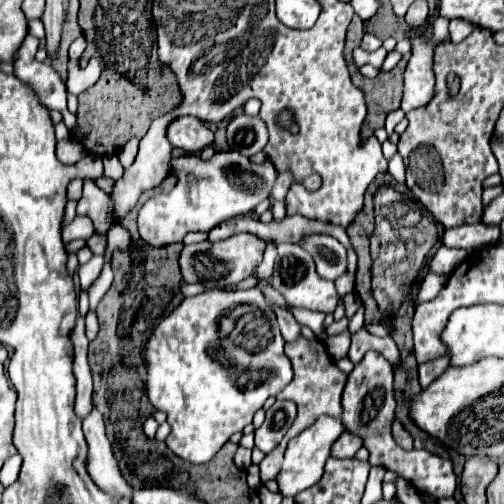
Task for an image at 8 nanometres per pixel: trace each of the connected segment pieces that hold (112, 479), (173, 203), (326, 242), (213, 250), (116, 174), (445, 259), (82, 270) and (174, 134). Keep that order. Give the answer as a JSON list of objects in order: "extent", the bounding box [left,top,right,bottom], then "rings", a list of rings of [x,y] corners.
[{"extent":[83,410,133,502],"rings":[[[93,410],[91,416],[87,416],[83,420],[83,434],[85,434],[87,446],[89,446],[85,466],[87,466],[91,480],[105,494],[109,494],[115,502],[119,502],[121,498],[131,500],[133,488],[129,488],[129,484],[125,484],[125,480],[117,468],[117,462],[111,452],[111,442],[105,436],[103,416],[97,410]]]},{"extent":[139,150,277,246],"rings":[[[237,150],[227,152],[215,152],[209,160],[203,160],[199,154],[181,154],[171,160],[171,176],[177,178],[175,188],[169,194],[157,194],[155,198],[149,198],[139,212],[139,234],[149,246],[167,246],[173,242],[181,242],[187,232],[209,232],[217,224],[241,216],[245,212],[251,212],[261,200],[269,198],[273,180],[277,178],[277,170],[271,160],[267,160],[263,166],[253,164],[247,156],[239,154]]]},{"extent":[301,234,347,280],"rings":[[[309,234],[303,238],[301,248],[313,256],[317,274],[325,280],[335,280],[347,268],[347,252],[343,244],[329,234]]]},{"extent":[179,232,265,288],"rings":[[[249,232],[235,234],[231,238],[219,240],[219,242],[199,242],[199,252],[191,254],[191,250],[183,250],[179,256],[179,268],[181,276],[187,284],[203,284],[207,288],[225,288],[231,284],[239,284],[243,278],[251,276],[255,268],[261,264],[265,250],[265,242]]]},{"extent":[102,154,124,180],"rings":[[[109,154],[102,157],[104,165],[104,174],[113,179],[118,180],[123,176],[124,169],[119,161],[117,154]]]},{"extent":[429,246,467,274],"rings":[[[441,246],[437,250],[437,254],[433,256],[429,268],[435,274],[451,274],[453,268],[457,268],[457,264],[461,264],[461,260],[465,260],[465,256],[467,256],[467,252],[461,250],[461,248]]]},{"extent":[79,256,103,288],"rings":[[[93,256],[87,264],[79,266],[79,284],[81,288],[89,288],[91,282],[101,274],[101,268],[103,268],[103,256]]]},{"extent":[167,116,213,152],"rings":[[[177,116],[167,126],[167,138],[175,148],[185,152],[201,152],[213,142],[213,132],[195,116]]]}]

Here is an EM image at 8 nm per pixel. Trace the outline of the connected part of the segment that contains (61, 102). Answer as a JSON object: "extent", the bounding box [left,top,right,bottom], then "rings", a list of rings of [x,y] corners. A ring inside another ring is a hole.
{"extent":[15,36,75,128],"rings":[[[27,36],[19,58],[15,60],[15,76],[25,82],[39,98],[39,102],[47,108],[47,110],[59,110],[63,114],[63,122],[73,128],[75,126],[75,116],[69,116],[67,110],[67,98],[65,98],[65,84],[59,78],[59,74],[43,64],[35,60],[35,52],[37,52],[39,40],[35,36]]]}

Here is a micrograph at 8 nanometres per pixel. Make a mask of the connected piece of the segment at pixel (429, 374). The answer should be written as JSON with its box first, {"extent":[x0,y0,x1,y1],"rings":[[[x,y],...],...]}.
{"extent":[419,356,449,388],"rings":[[[439,356],[439,358],[433,358],[433,360],[427,360],[427,362],[421,362],[419,364],[419,384],[423,388],[427,388],[445,368],[449,366],[449,356]]]}

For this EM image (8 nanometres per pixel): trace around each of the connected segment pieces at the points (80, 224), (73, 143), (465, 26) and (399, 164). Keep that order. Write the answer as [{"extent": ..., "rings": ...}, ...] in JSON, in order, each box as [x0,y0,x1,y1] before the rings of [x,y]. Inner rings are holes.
[{"extent":[63,215,95,242],"rings":[[[76,215],[75,220],[63,230],[63,242],[71,242],[77,238],[91,238],[95,230],[92,221],[87,216]]]},{"extent":[57,138,85,164],"rings":[[[73,138],[57,142],[57,158],[63,164],[75,164],[85,156],[83,145]]]},{"extent":[449,20,475,44],"rings":[[[451,20],[449,22],[449,38],[453,44],[465,40],[471,32],[473,32],[475,26],[471,26],[469,22],[463,22],[463,20]]]},{"extent":[389,154,405,186],"rings":[[[395,154],[391,160],[389,160],[389,174],[395,178],[397,184],[405,186],[405,166],[403,166],[403,160],[399,154]]]}]

